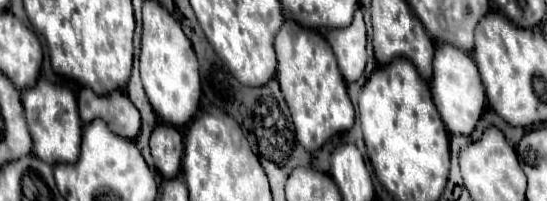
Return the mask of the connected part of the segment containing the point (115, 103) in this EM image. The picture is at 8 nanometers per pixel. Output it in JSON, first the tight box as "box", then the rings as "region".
{"box":[78,87,140,139],"region":[[[84,87],[80,93],[78,93],[78,107],[80,107],[80,119],[84,123],[100,117],[106,121],[110,131],[114,131],[120,137],[132,139],[138,135],[140,113],[122,89],[112,91],[108,95],[96,95],[92,89]]]}

